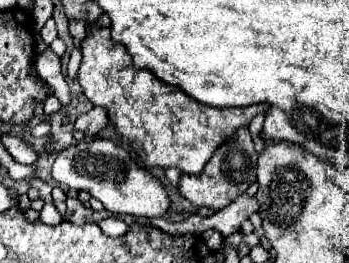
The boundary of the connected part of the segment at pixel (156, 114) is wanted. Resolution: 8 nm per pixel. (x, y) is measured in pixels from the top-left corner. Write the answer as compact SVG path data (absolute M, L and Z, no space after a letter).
M88 24L88 34L82 40L82 64L78 82L86 98L94 106L106 106L110 122L120 138L128 140L144 166L178 168L198 176L214 150L230 138L240 126L246 126L258 112L268 106L250 108L212 108L196 102L180 88L158 80L150 70L136 70L124 44L116 44L110 28Z

